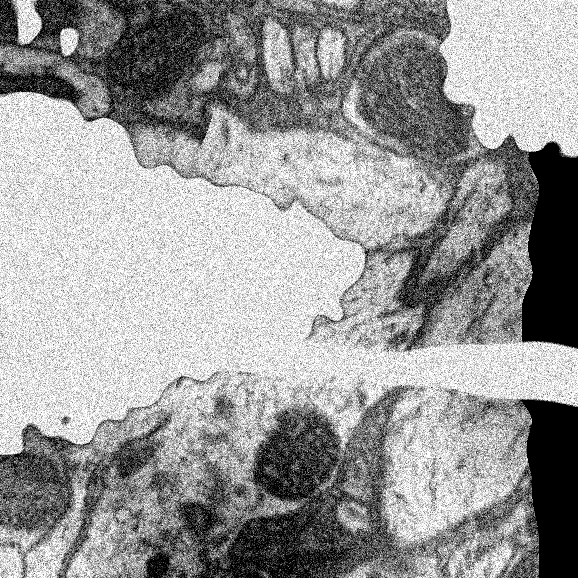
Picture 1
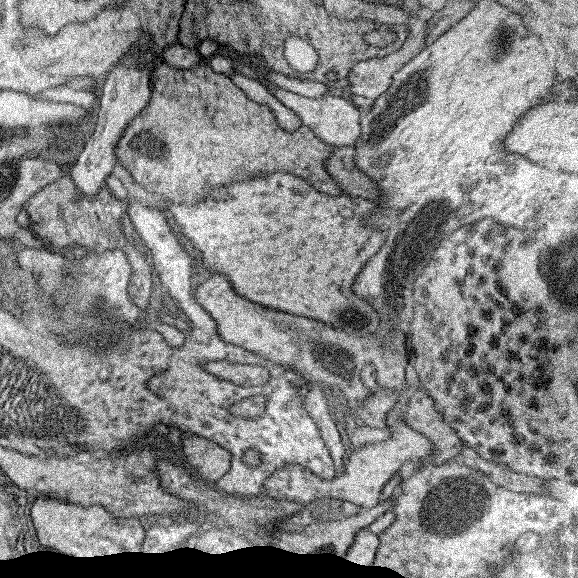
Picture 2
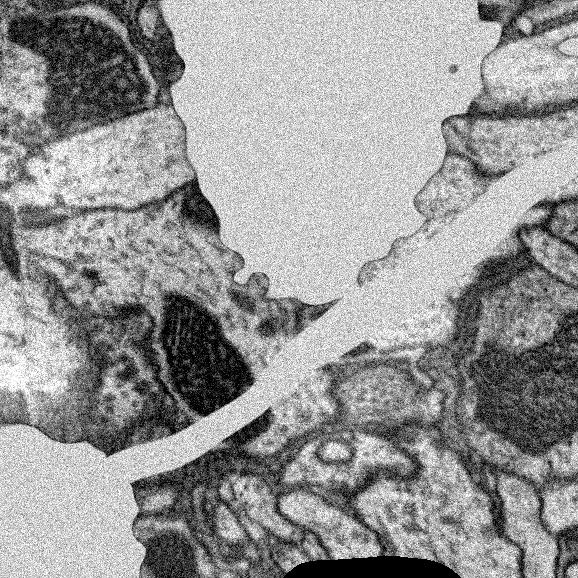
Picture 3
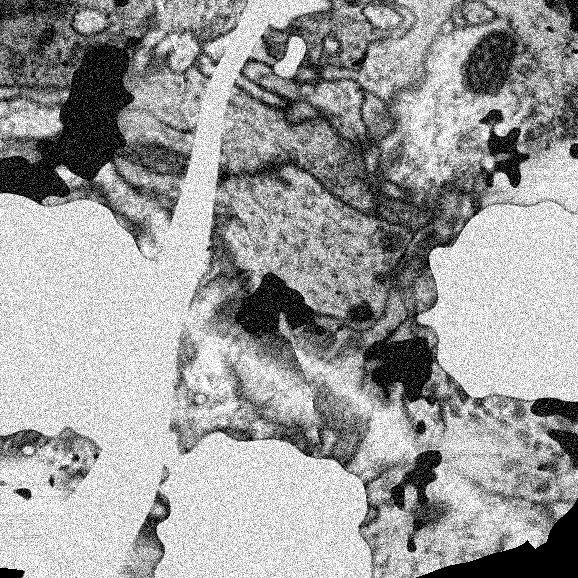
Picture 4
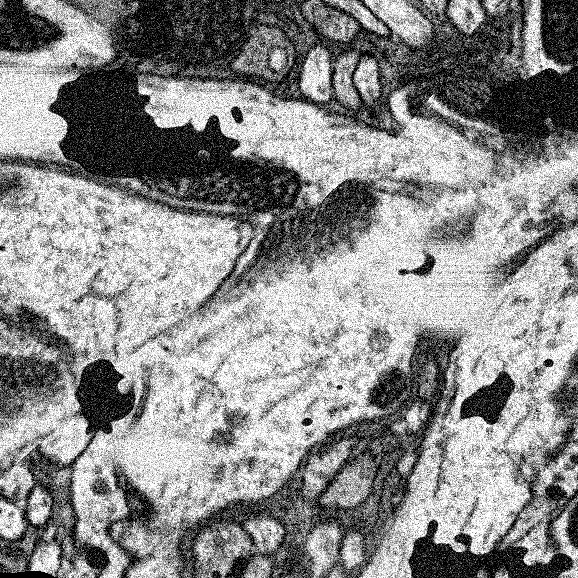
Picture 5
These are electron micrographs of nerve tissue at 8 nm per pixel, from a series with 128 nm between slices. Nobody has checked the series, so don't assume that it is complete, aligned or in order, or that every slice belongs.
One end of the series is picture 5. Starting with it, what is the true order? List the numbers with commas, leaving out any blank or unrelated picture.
5, 1, 3, 2, 4

